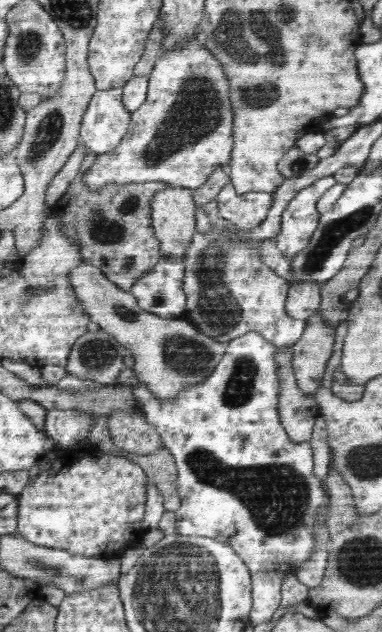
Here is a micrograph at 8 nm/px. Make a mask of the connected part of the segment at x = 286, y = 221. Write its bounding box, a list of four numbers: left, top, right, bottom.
[275,176,334,259]

